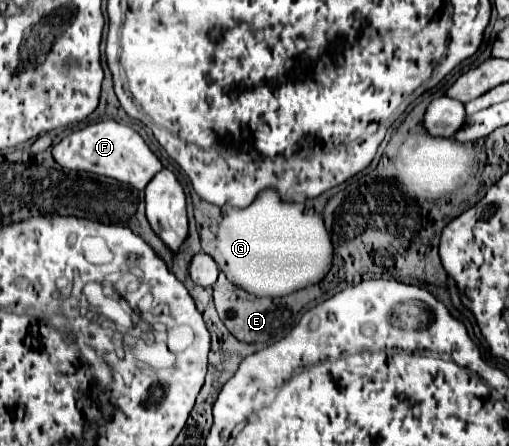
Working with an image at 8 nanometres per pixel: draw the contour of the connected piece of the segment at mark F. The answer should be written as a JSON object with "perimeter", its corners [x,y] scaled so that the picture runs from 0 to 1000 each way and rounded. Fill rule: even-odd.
{"perimeter":[[[210,267],[198,276],[171,280],[155,294],[143,294],[104,330],[104,352],[116,370],[143,383],[175,383],[191,392],[222,397],[238,410],[261,415],[265,424],[285,424],[289,406],[320,374],[316,361],[297,343],[281,307],[257,280]]]}

